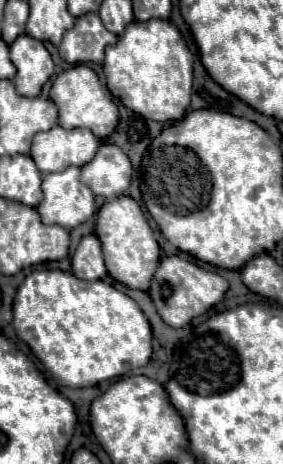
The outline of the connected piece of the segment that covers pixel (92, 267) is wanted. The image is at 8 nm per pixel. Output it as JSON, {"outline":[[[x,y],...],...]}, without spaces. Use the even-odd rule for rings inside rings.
{"outline":[[[86,235],[82,237],[74,257],[72,257],[72,269],[74,275],[86,281],[96,281],[96,279],[106,279],[108,271],[104,265],[104,255],[102,255],[102,245],[96,235]]]}

